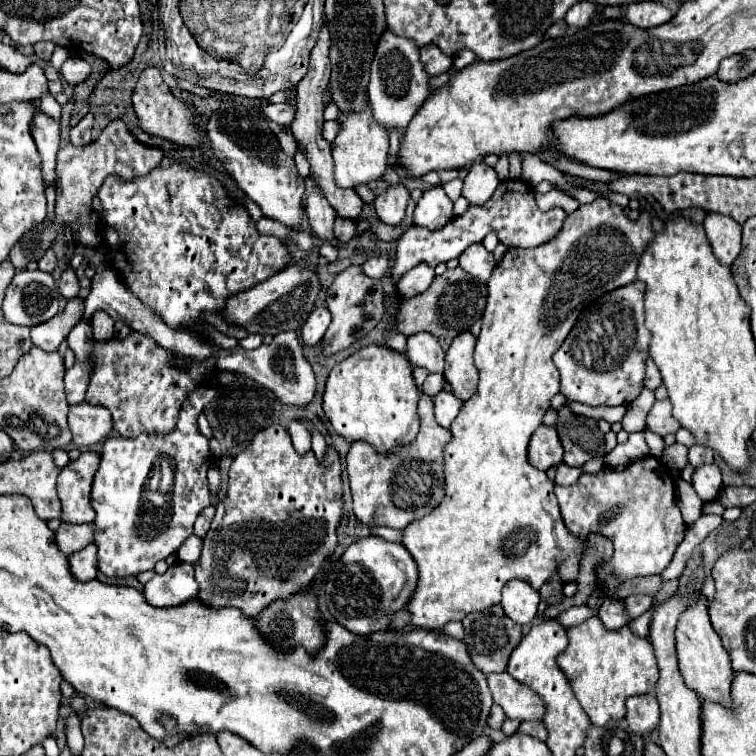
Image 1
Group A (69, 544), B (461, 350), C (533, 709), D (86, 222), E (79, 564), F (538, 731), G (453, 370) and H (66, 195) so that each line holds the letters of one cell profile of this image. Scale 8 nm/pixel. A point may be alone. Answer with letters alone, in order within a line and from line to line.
A
B G
C
D H
E
F

